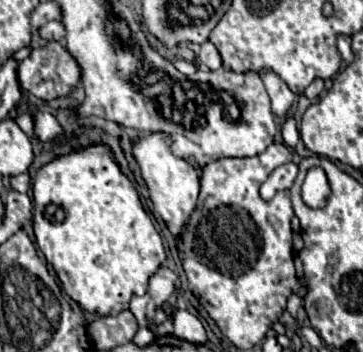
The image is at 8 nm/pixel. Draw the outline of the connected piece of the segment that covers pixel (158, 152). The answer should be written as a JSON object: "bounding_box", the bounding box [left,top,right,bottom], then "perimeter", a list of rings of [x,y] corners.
{"bounding_box":[132,132,200,238],"perimeter":[[[148,132],[140,134],[132,140],[132,156],[136,158],[140,166],[140,174],[148,186],[150,200],[154,204],[154,210],[162,216],[168,230],[178,238],[184,232],[184,224],[190,218],[192,210],[196,208],[198,192],[200,192],[200,168],[190,164],[186,158],[178,158],[172,154],[170,148],[172,140],[166,136],[166,132]]]}

